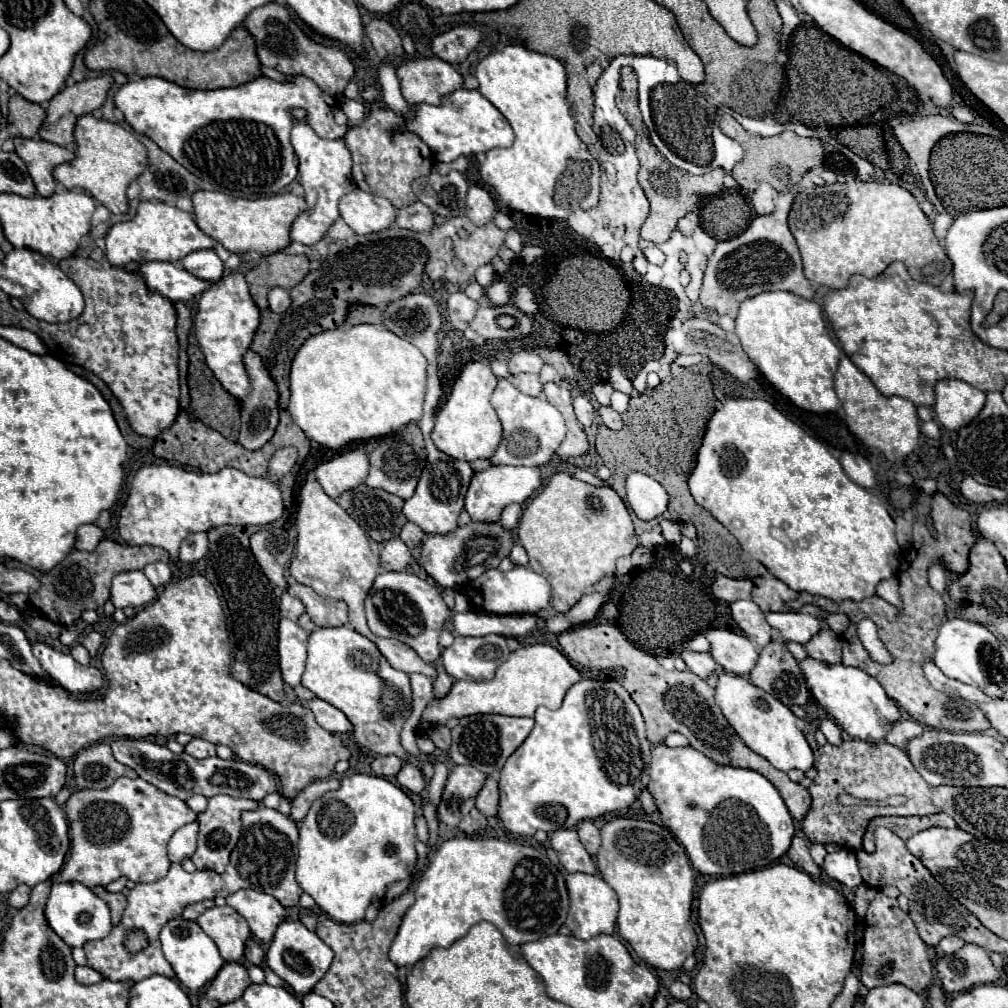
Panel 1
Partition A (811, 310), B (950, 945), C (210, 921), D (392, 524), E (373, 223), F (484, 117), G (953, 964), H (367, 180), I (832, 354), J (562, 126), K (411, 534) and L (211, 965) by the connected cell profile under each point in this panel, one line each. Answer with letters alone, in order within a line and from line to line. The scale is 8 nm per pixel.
A I
B
C
D
E
F
G
H
J
K
L

